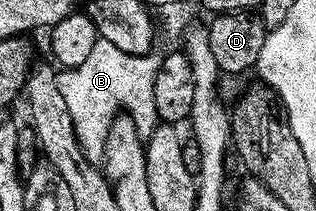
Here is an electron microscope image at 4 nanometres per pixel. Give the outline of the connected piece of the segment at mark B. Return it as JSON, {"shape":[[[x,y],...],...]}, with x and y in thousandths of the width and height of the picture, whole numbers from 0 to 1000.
{"shape":[[[320,194],[288,223],[288,261],[275,261],[263,299],[203,332],[184,360],[180,408],[199,441],[244,668],[275,758],[307,773],[329,749],[332,664],[373,521],[418,555],[449,659],[468,654],[503,588],[491,507],[491,355],[509,313],[509,270],[491,256],[475,242],[453,270],[430,270],[402,242],[377,242],[364,204]]]}

